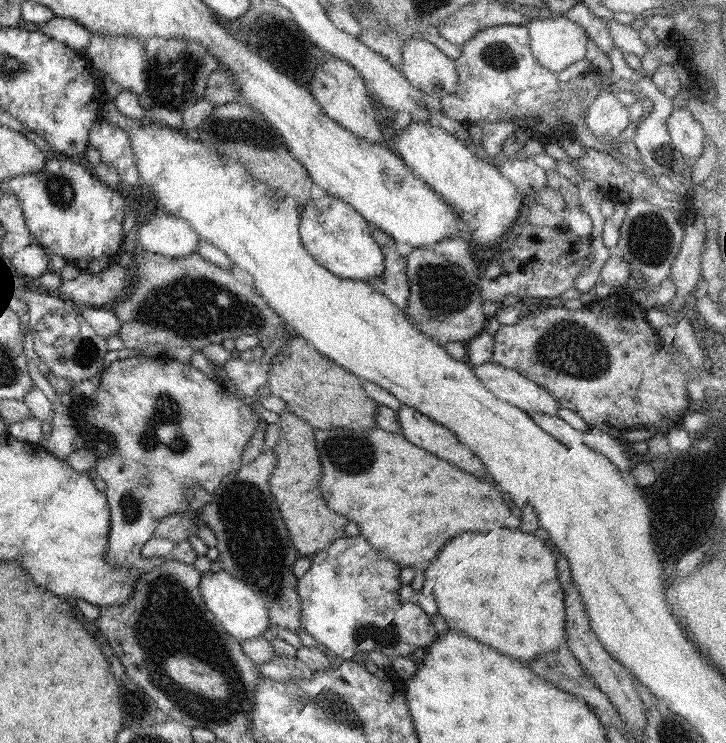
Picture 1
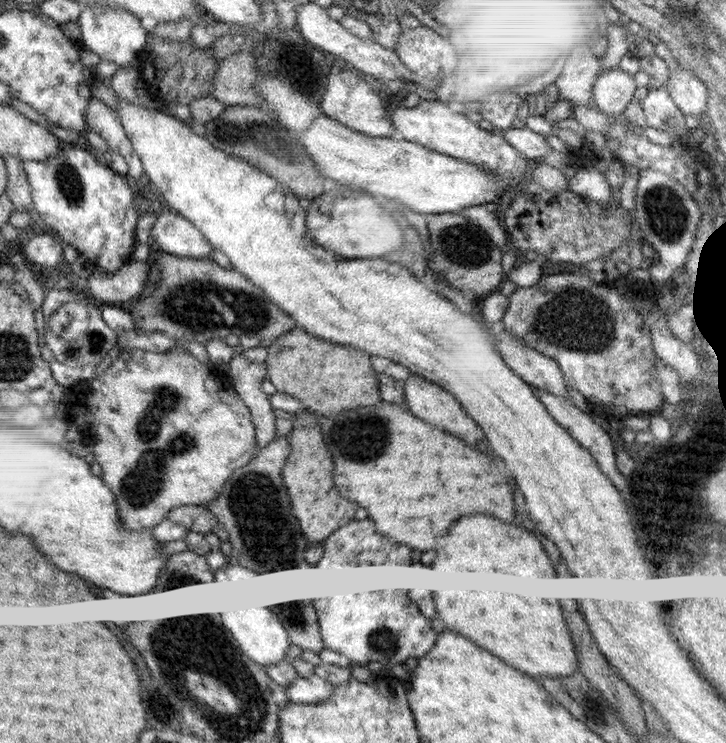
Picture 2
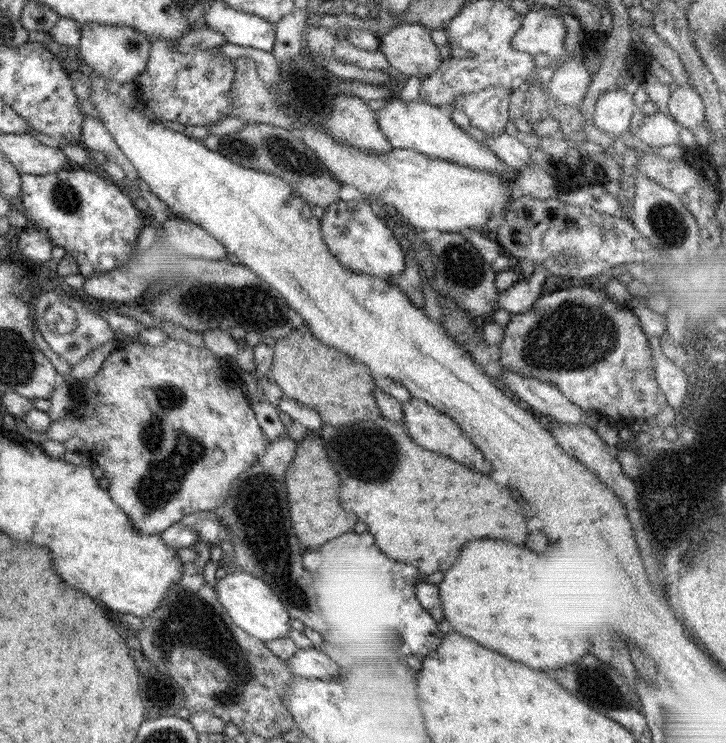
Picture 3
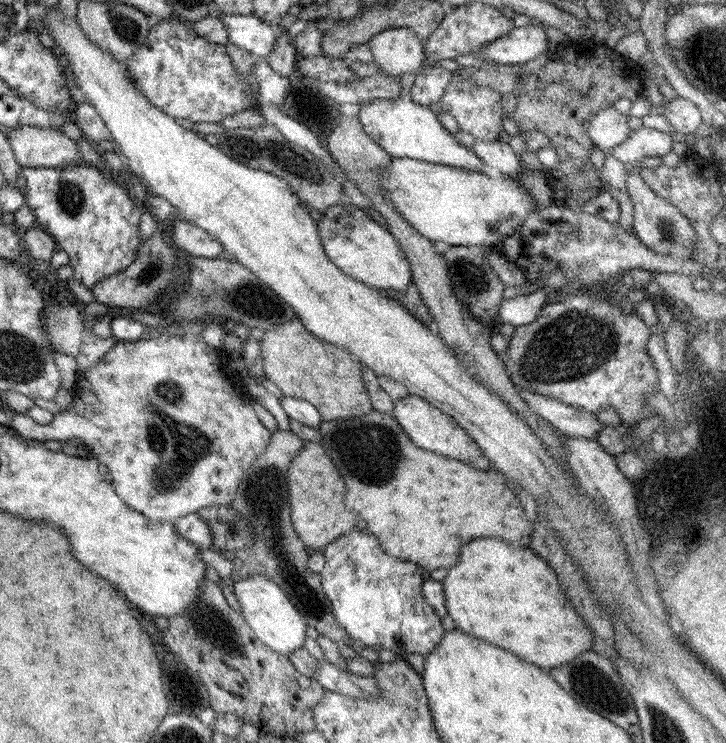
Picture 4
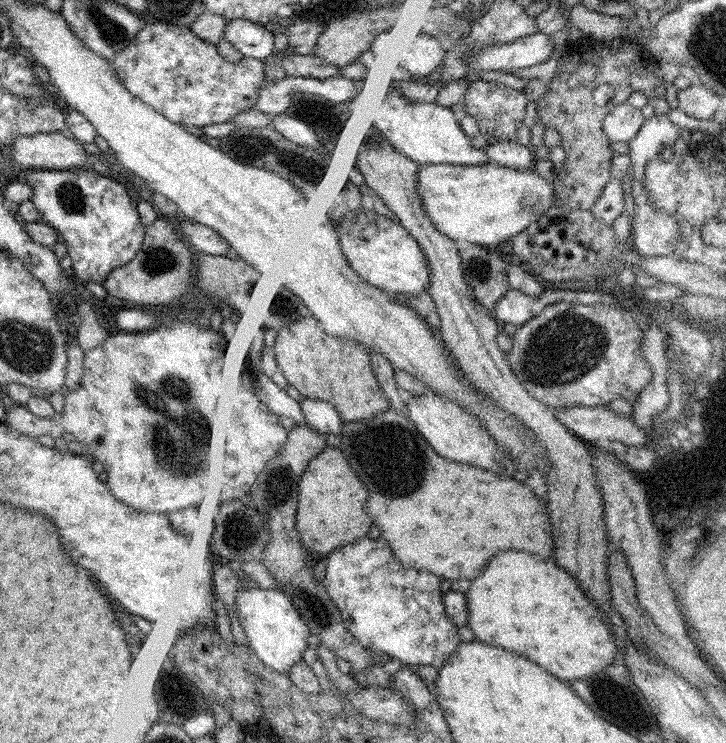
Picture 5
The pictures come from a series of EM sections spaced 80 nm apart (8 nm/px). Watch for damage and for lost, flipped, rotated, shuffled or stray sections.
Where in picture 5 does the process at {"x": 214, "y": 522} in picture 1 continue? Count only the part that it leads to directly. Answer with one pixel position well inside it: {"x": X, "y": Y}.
{"x": 275, "y": 493}

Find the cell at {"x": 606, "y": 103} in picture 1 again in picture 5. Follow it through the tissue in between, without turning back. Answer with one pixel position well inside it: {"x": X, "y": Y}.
{"x": 622, "y": 123}

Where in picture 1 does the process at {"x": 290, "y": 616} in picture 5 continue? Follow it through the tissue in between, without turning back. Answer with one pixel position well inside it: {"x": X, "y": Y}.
{"x": 241, "y": 610}

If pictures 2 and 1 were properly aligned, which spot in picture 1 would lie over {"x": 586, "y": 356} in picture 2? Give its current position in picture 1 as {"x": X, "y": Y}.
{"x": 583, "y": 382}

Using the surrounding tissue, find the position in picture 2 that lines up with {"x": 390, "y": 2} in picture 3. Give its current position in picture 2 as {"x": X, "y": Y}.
{"x": 396, "y": 0}

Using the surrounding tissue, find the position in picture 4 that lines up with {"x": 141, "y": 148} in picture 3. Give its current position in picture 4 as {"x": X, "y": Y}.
{"x": 138, "y": 139}

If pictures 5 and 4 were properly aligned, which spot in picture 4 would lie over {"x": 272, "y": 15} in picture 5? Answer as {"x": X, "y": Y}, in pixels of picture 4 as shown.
{"x": 278, "y": 16}

